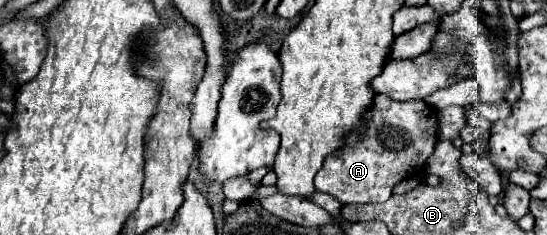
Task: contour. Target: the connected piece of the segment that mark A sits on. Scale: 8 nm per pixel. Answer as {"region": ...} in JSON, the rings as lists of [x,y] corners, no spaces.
{"region":[[[377,95],[369,113],[369,129],[361,139],[349,139],[347,147],[327,157],[315,175],[315,187],[347,203],[383,203],[391,197],[393,187],[425,169],[425,161],[433,153],[437,141],[437,113],[425,101],[393,101]]]}

